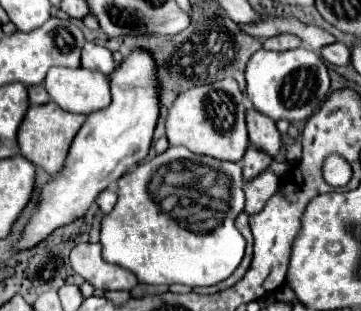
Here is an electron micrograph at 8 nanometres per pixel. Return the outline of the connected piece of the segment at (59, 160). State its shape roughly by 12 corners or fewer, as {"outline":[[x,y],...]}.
{"outline":[[54,102],[30,106],[20,154],[56,174],[84,124]]}

